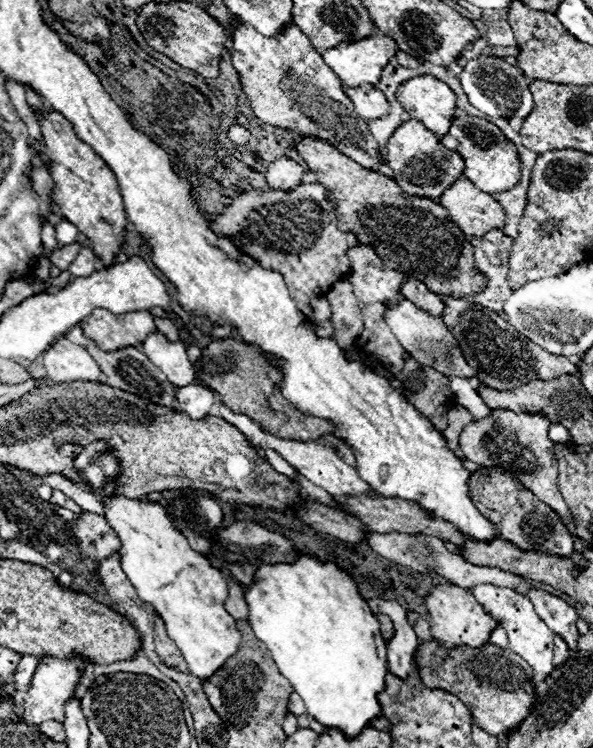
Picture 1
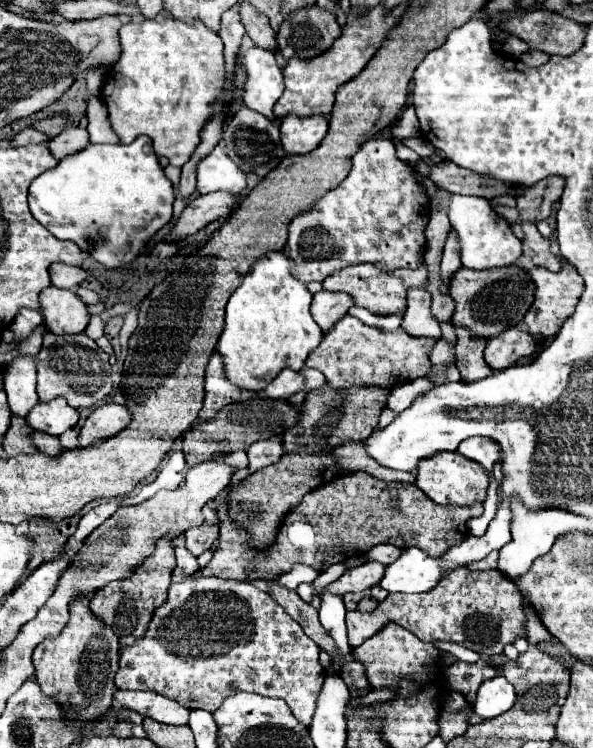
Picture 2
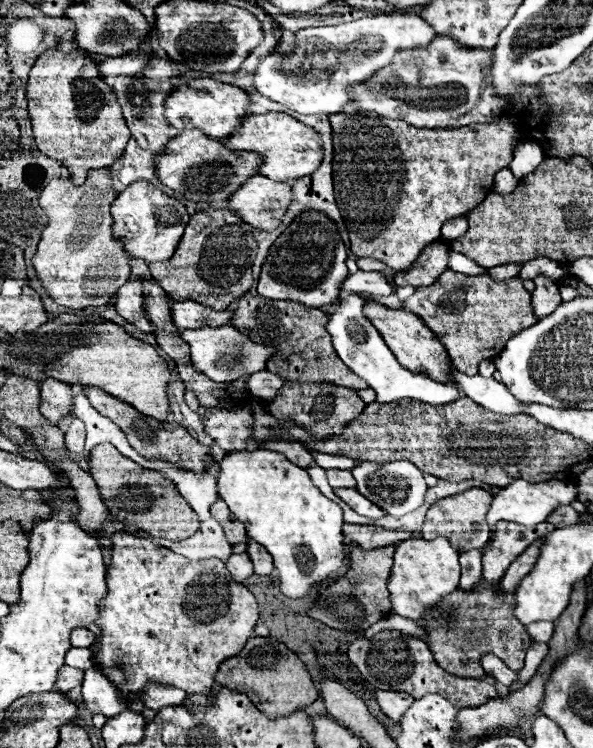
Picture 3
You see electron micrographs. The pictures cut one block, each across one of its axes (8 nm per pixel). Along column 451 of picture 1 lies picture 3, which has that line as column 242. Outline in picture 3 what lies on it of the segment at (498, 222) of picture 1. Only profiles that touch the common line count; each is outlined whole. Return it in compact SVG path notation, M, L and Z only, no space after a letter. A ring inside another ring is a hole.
M260 174L252 176L228 200L228 208L234 208L244 222L258 230L278 228L290 204L292 186L286 182L274 182Z

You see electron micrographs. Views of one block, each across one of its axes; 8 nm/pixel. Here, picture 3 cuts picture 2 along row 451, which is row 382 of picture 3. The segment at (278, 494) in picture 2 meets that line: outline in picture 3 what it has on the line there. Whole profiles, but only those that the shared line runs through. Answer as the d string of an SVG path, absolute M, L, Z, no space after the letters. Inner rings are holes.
M242 296L234 302L234 328L248 334L252 340L276 346L276 354L268 360L266 370L280 374L284 380L294 382L334 382L338 386L364 390L368 384L354 376L350 368L342 366L332 346L332 336L326 332L330 314L316 308L302 308L302 304L286 304L286 300L266 300L264 296Z

